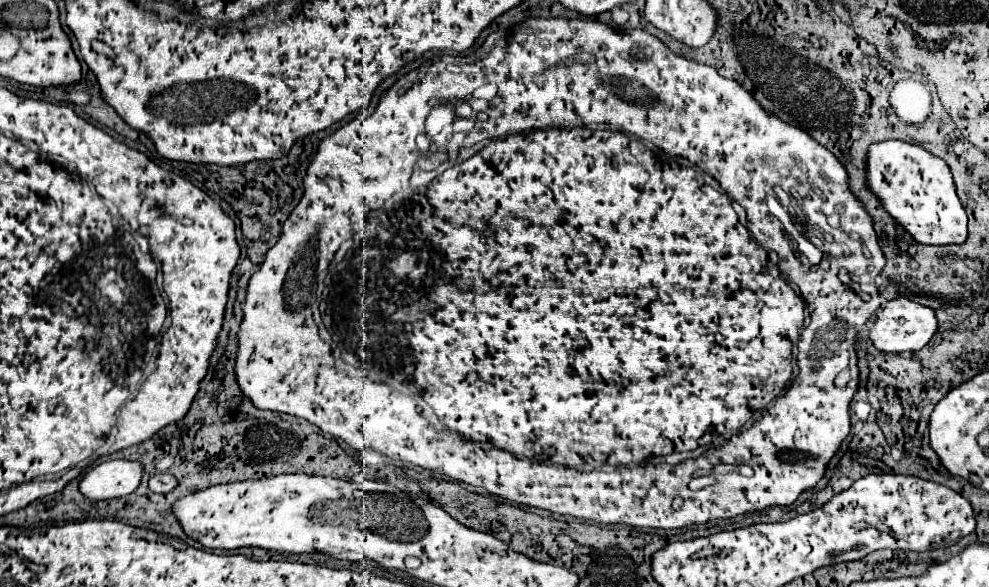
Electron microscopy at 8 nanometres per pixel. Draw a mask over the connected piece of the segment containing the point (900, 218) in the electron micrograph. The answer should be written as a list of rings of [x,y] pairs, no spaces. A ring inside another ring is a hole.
[[[888,139],[866,151],[866,185],[884,211],[922,245],[952,245],[966,241],[966,211],[956,195],[948,165],[920,145]]]

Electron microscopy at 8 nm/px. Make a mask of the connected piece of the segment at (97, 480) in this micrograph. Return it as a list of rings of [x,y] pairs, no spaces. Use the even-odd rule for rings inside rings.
[[[112,459],[94,467],[80,481],[80,493],[88,499],[114,499],[130,495],[142,477],[142,465],[136,461]]]

